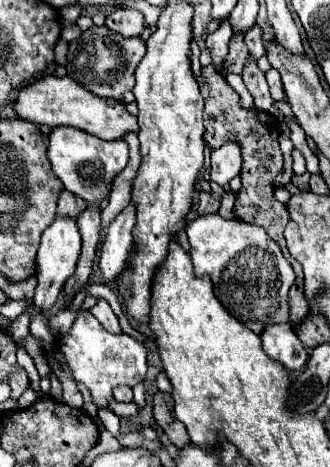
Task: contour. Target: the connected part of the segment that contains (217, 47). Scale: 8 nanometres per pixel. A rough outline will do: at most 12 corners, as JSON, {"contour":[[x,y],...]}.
{"contour":[[223,21],[215,33],[205,39],[211,51],[213,65],[221,73],[219,65],[225,59],[233,29]]}

